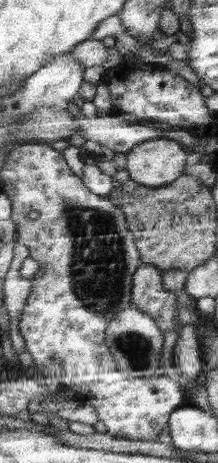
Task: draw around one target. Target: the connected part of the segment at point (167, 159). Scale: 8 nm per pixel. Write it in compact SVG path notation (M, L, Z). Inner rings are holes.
M152 139L127 154L131 179L146 187L166 186L184 175L188 153L170 139Z

